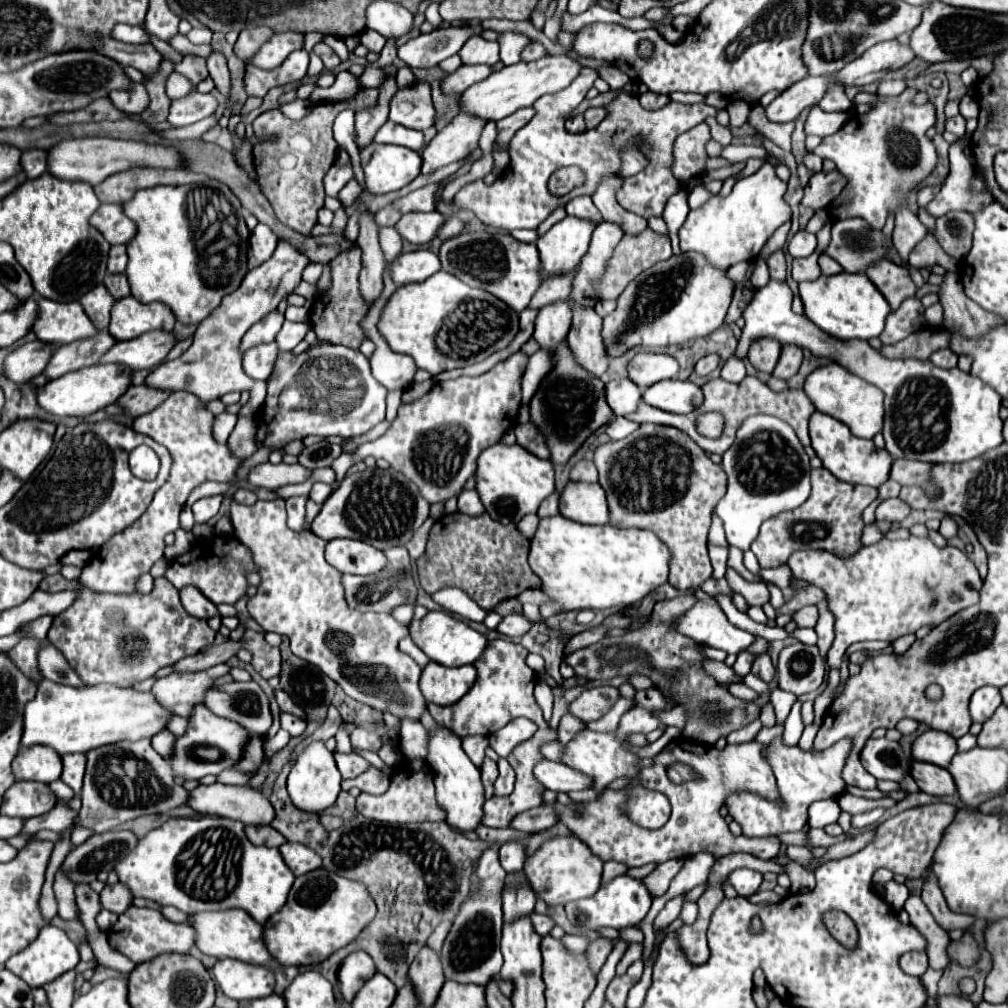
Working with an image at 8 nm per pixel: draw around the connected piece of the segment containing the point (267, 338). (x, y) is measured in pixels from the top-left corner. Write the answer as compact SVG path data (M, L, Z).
M274 311L266 319L258 321L254 327L250 327L250 331L244 335L244 339L240 343L240 353L244 355L246 349L250 349L250 347L256 347L256 345L262 345L262 343L272 343L276 333L282 327L282 321L284 321L284 315Z

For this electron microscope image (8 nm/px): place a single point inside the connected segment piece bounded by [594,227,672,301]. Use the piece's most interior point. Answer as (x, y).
(635, 253)

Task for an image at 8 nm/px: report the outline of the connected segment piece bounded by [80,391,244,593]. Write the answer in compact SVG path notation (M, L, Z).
M174 391L170 397L160 403L154 411L140 415L134 419L132 429L144 433L164 445L172 455L172 471L170 479L158 493L150 507L136 519L130 527L116 533L110 541L106 541L100 551L86 563L82 569L80 581L94 589L94 591L108 591L108 593L136 593L136 583L140 575L148 573L150 567L164 557L164 537L170 531L180 529L180 511L186 505L188 495L202 485L204 481L218 481L218 483L234 483L238 469L242 467L244 459L236 457L228 443L218 443L212 435L216 415L208 409L208 403L198 399L188 391Z

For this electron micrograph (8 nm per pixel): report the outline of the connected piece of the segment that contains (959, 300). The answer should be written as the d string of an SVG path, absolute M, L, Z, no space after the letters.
M948 271L940 285L940 303L944 307L944 321L948 329L960 331L966 337L982 337L998 319L982 311L972 299L966 297L958 273Z

